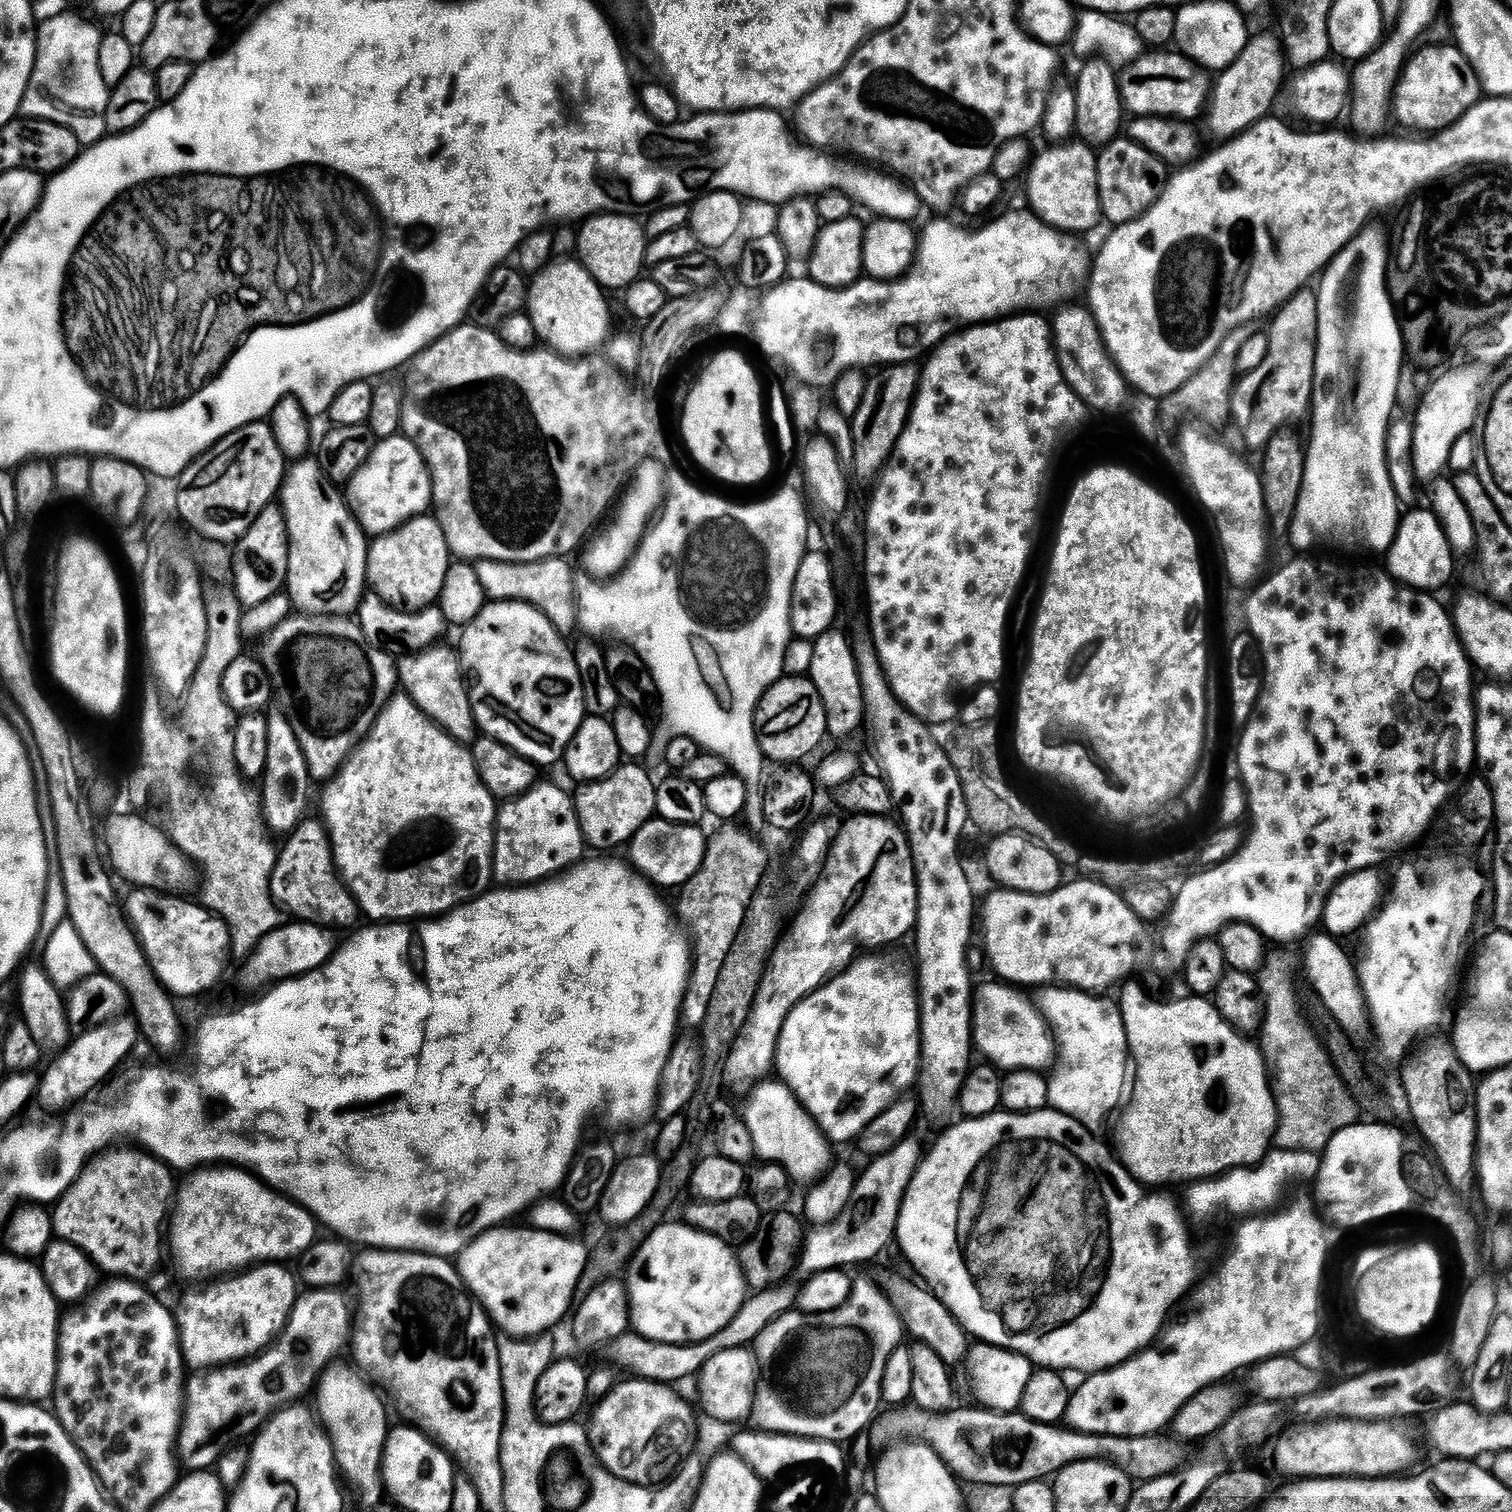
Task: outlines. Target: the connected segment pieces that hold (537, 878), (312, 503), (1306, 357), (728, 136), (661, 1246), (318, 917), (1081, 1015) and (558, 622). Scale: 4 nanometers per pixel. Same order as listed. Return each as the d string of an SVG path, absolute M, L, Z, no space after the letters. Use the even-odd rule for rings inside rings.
M537 783L522 796L509 800L496 813L496 849L492 859L492 875L500 886L535 886L575 868L586 856L584 835L576 817L573 797L556 784Z
M297 459L287 469L282 489L282 509L289 554L286 592L293 605L304 611L301 613L348 616L359 609L360 602L366 595L370 540L356 521L356 517L352 515L345 493L329 480L319 459L310 459Z
M1301 290L1283 305L1271 317L1272 328L1267 329L1268 349L1266 359L1262 361L1262 366L1258 370L1250 370L1243 373L1235 381L1232 389L1232 411L1231 419L1236 419L1236 424L1240 427L1240 436L1252 448L1267 449L1268 443L1275 436L1281 435L1285 431L1287 424L1292 424L1295 420L1300 420L1309 415L1312 407L1312 387L1314 386L1314 362L1316 361L1316 335L1318 334L1318 302L1316 292Z
M753 108L737 110L731 115L727 112L692 114L689 120L684 118L671 125L667 132L673 140L672 148L677 158L684 160L679 183L688 190L735 192L749 201L777 206L799 196L835 190L853 194L859 205L866 206L877 217L914 220L920 200L911 189L885 173L878 173L881 171L858 170L840 160L831 160L828 157L831 155L797 139L790 131L789 121L787 124L780 116L783 115L776 110Z
M665 1222L654 1229L627 1265L627 1274L631 1327L646 1340L658 1344L697 1344L718 1334L738 1314L750 1292L744 1282L737 1253L729 1244L683 1222Z
M305 819L296 828L296 831L287 837L284 849L279 849L276 857L276 865L273 868L271 881L272 899L283 911L288 911L289 917L306 924L316 924L319 928L337 930L336 928L348 928L352 930L357 927L356 919L361 919L362 913L352 893L349 892L340 873L336 871L336 859L332 857L332 841L328 839L325 825L319 819Z
M1048 986L1041 992L1044 992L1040 996L1043 1019L1046 1024L1048 1019L1060 1047L1060 1065L1048 1080L1048 1103L1055 1111L1074 1118L1085 1128L1097 1130L1116 1107L1121 1107L1130 1080L1130 1053L1124 1017L1113 1001L1111 1004L1108 1000L1099 1000L1101 997L1096 994L1067 986Z
M564 558L529 564L501 564L499 560L481 560L476 564L476 573L489 601L529 604L539 610L560 633L569 634L578 628L578 605L574 571L568 562Z

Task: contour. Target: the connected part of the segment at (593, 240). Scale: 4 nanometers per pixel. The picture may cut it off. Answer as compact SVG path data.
M605 212L589 216L579 225L575 255L585 270L605 290L627 290L630 285L641 279L643 272L640 271L646 268L648 234L645 225L636 220L639 219L632 214Z

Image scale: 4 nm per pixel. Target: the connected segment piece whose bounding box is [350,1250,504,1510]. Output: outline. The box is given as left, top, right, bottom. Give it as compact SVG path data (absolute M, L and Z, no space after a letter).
M361 1252L364 1253L358 1256L360 1308L358 1304L358 1323L350 1344L351 1351L356 1351L357 1362L365 1368L365 1373L373 1372L382 1383L388 1384L397 1402L421 1420L423 1431L445 1452L468 1467L472 1475L470 1484L476 1490L481 1509L486 1510L494 1498L496 1503L503 1503L500 1443L504 1429L504 1391L496 1345L498 1336L487 1312L465 1288L457 1265L451 1259L429 1256L427 1252Z

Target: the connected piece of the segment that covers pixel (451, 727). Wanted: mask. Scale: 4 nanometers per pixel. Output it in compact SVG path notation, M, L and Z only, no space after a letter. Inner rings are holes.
M433 646L415 654L401 655L398 660L398 684L416 703L418 710L425 712L446 735L462 745L471 746L478 739L478 729L466 669L455 647L440 647Z

